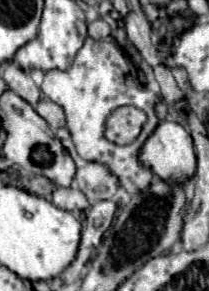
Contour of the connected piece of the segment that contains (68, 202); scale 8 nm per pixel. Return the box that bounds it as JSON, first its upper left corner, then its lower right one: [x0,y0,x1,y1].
[51,187,89,213]

